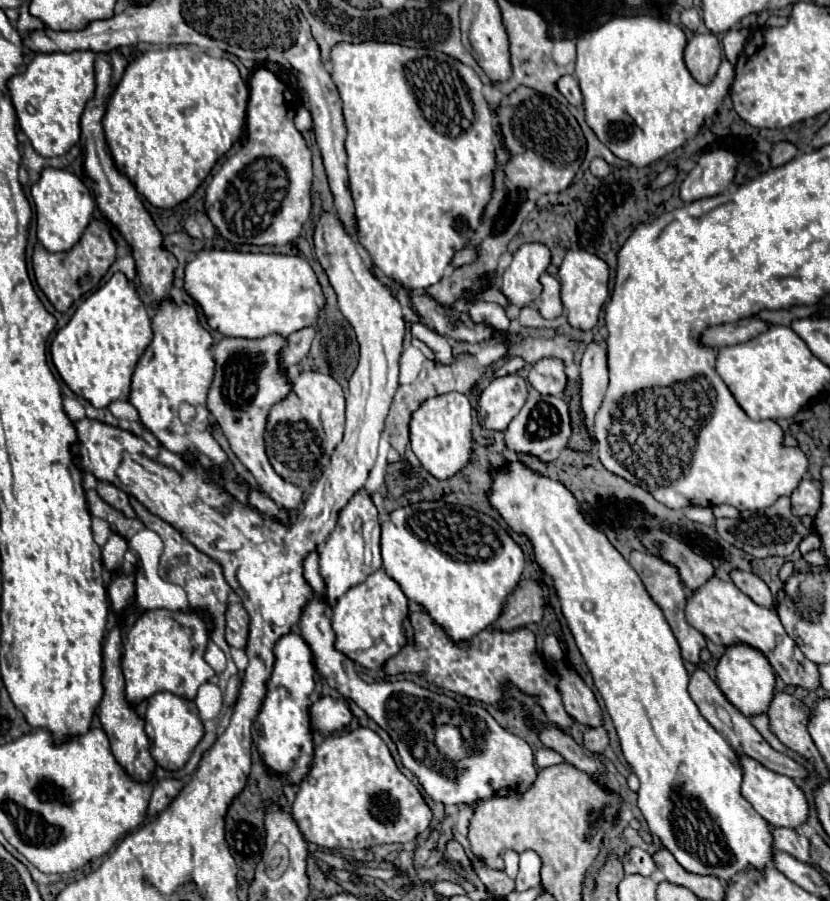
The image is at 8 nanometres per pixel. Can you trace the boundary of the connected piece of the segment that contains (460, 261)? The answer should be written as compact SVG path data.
M464 246L462 250L458 250L458 252L454 254L452 264L454 264L456 268L460 268L460 266L464 266L464 264L474 262L476 258L478 258L478 246Z

